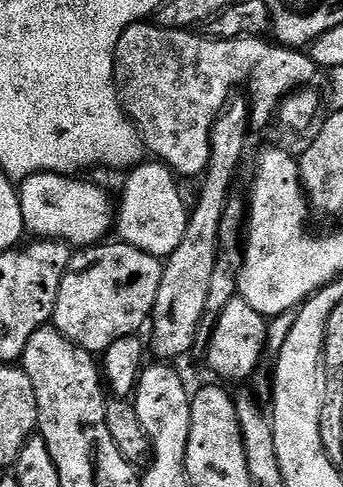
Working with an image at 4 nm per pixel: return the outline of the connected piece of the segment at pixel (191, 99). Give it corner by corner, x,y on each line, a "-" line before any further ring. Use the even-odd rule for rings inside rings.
147,20
134,22
121,36
115,49
115,91
119,93
120,106
139,131
146,153
168,166
176,175
198,179
209,164
213,124
233,96
234,90
231,89
242,82
247,82
250,125
263,130
273,122
279,103
292,90
314,83
311,81
317,67
310,53
268,42
263,38
212,38
203,32
166,30

